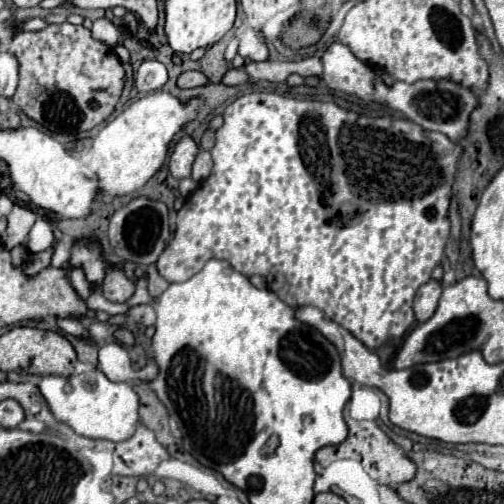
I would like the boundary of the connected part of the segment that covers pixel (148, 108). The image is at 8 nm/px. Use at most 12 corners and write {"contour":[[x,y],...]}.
{"contour":[[203,98],[133,102],[93,142],[99,200],[157,174]]}

